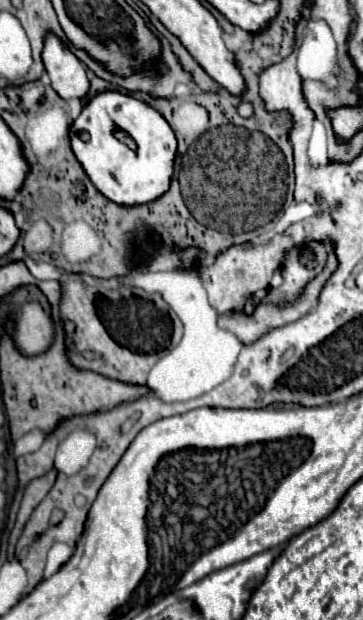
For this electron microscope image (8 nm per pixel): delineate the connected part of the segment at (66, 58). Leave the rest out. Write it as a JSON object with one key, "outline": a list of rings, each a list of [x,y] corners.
{"outline":[[[55,34],[45,36],[43,44],[43,64],[49,74],[53,90],[69,100],[69,98],[83,98],[89,90],[89,80],[83,64],[77,56],[63,44]]]}

